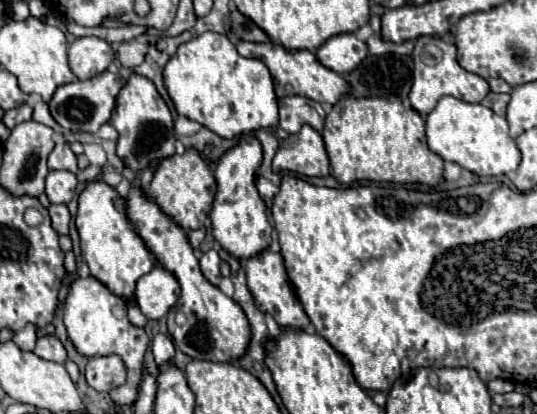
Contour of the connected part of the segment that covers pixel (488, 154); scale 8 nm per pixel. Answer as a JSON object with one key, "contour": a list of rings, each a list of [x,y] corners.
{"contour":[[[441,97],[427,117],[427,143],[433,153],[445,161],[453,161],[475,175],[505,175],[519,167],[521,153],[509,137],[507,119],[495,115],[489,107],[459,101],[457,97]]]}

